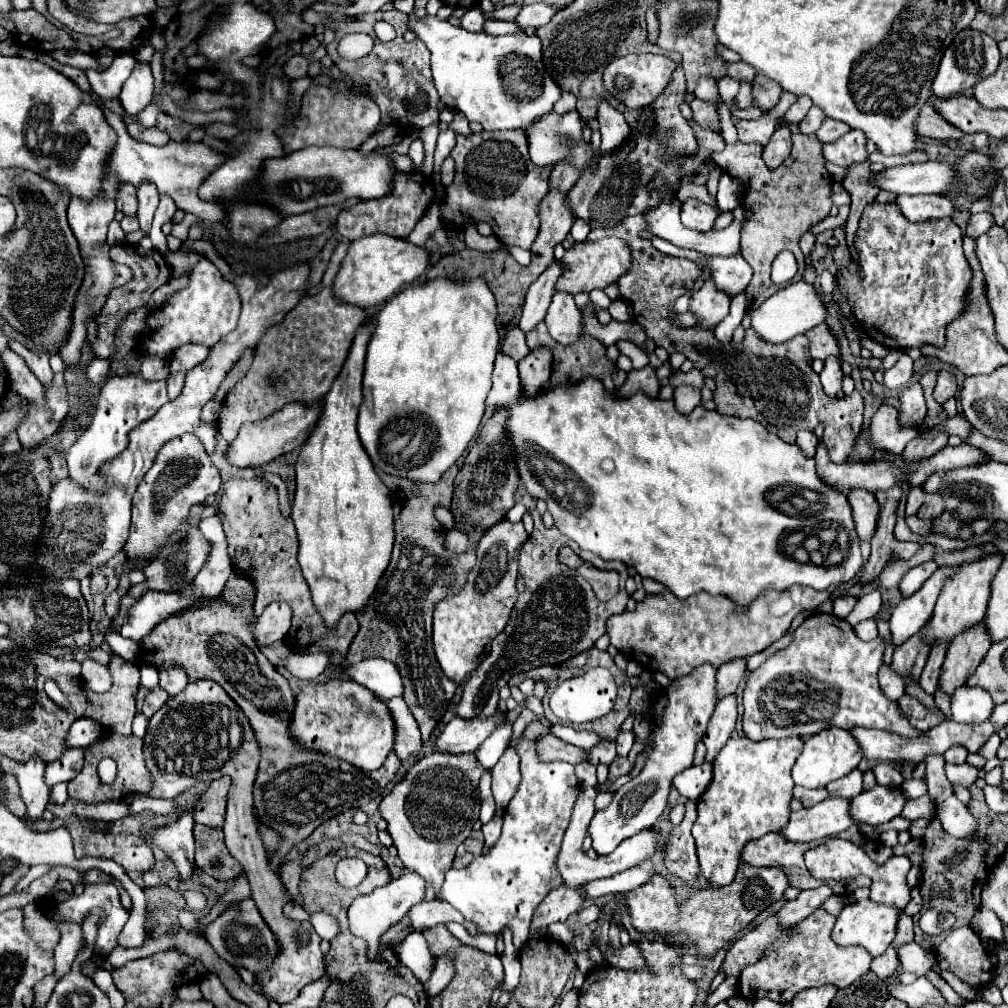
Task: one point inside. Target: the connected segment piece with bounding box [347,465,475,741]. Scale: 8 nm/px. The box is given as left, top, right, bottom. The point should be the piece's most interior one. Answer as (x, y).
(395, 624)

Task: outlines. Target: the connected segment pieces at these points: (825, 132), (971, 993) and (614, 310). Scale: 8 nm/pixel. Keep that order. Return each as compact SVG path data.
M825 119L823 121L823 125L819 127L819 131L817 131L817 139L821 141L821 143L833 143L833 141L837 141L841 135L845 135L847 131L849 131L851 127L847 125L847 123L843 123L843 121L835 121L835 119Z
M938 968L938 974L953 988L953 990L968 1001L974 1001L980 997L980 990L962 982L952 972Z
M617 299L612 301L608 312L613 319L621 322L629 321L632 318L632 308L630 304L624 299Z

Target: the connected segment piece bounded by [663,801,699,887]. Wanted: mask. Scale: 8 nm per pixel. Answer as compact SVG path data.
M689 801L683 823L671 829L669 839L665 841L665 847L663 847L665 867L669 869L671 875L679 877L689 887L695 887L697 877L699 877L695 841L693 841L693 835L691 835L691 827L693 827L695 817L697 817L695 803Z

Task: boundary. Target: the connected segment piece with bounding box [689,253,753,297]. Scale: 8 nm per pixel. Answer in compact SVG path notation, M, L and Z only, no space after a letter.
M689 253L689 259L705 259L707 265L711 267L711 277L715 281L715 285L723 291L727 291L729 297L735 297L737 293L741 293L753 275L751 265L743 259L743 255L731 255L731 257L709 257L707 255L699 255L699 253Z

